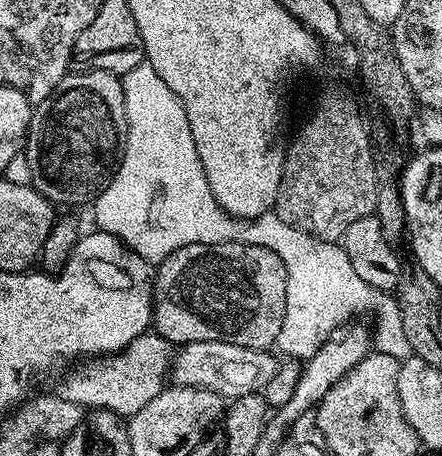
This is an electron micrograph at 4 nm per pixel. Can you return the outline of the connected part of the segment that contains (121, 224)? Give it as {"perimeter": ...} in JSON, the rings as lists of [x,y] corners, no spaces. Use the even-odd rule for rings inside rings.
{"perimeter":[[[141,64],[130,71],[126,75],[126,105],[128,107],[128,140],[126,152],[121,154],[118,169],[112,175],[110,184],[106,185],[100,191],[100,197],[95,199],[96,206],[96,222],[101,231],[106,234],[113,234],[119,238],[124,245],[131,248],[138,256],[142,256],[150,264],[159,264],[166,258],[170,258],[181,253],[183,246],[220,246],[223,242],[244,242],[245,247],[261,246],[262,248],[270,248],[270,252],[278,252],[278,257],[282,259],[282,264],[286,264],[286,316],[282,320],[282,332],[278,332],[278,340],[275,349],[279,351],[283,357],[288,360],[307,360],[314,356],[314,352],[318,352],[318,348],[327,338],[331,338],[337,330],[341,329],[345,324],[351,323],[359,314],[373,314],[376,317],[376,330],[374,326],[374,346],[377,351],[386,356],[394,356],[401,360],[412,354],[410,348],[410,340],[406,340],[406,331],[402,328],[402,312],[398,308],[395,297],[391,293],[383,290],[376,290],[370,284],[366,284],[366,280],[362,280],[362,276],[358,276],[358,272],[354,272],[354,264],[350,264],[350,256],[346,256],[343,245],[339,241],[329,240],[326,238],[316,238],[312,234],[302,232],[298,228],[294,228],[290,224],[286,224],[286,220],[282,220],[274,212],[269,212],[258,216],[257,218],[235,218],[232,214],[228,214],[218,204],[218,200],[214,200],[214,192],[210,192],[210,184],[206,184],[206,172],[202,168],[202,160],[198,160],[198,148],[194,148],[194,136],[190,132],[190,120],[186,120],[186,108],[182,108],[182,104],[178,100],[178,96],[174,96],[174,92],[170,92],[170,88],[166,88],[166,80],[162,80],[162,76],[158,76],[158,72],[154,72],[154,68],[147,64]]]}

